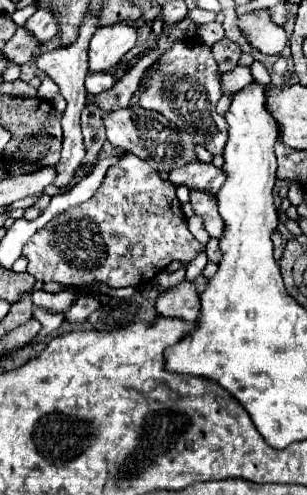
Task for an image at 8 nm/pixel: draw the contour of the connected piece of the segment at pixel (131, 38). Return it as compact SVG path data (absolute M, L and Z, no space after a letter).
M115 23L111 27L101 27L89 43L89 71L109 71L119 59L135 47L137 27L131 23Z

